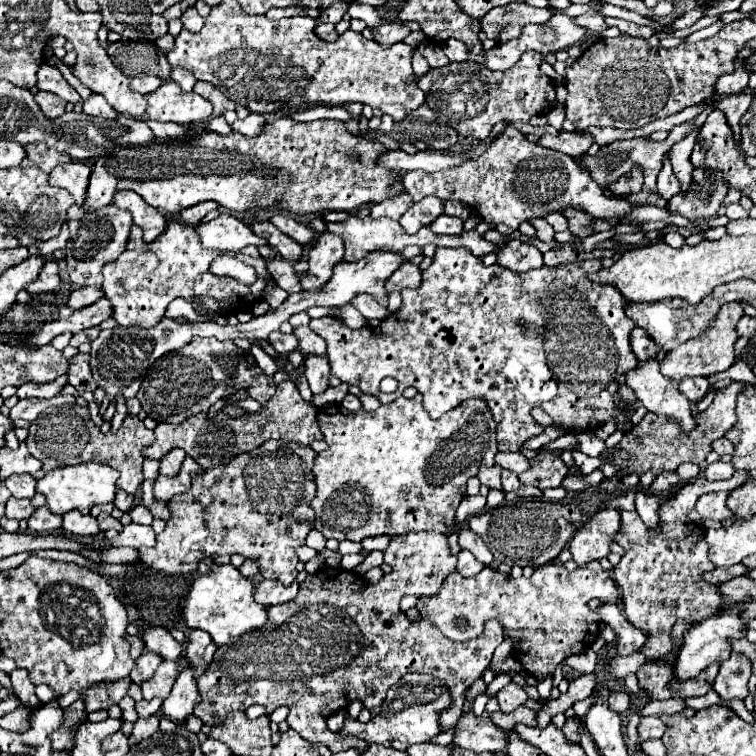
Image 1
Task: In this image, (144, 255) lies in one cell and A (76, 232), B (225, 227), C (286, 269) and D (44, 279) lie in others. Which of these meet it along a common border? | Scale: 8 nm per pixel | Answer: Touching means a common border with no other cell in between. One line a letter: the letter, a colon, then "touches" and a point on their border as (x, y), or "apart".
A: touches (117, 256)
B: touches (219, 249)
C: touches (266, 269)
D: apart

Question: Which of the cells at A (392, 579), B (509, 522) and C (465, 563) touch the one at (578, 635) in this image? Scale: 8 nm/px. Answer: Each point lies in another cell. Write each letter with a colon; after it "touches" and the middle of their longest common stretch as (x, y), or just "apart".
A: touches (465, 640)
B: touches (545, 564)
C: touches (469, 576)

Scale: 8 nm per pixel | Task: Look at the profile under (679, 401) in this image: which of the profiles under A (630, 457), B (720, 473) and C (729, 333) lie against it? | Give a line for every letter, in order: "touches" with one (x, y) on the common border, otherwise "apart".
A: touches (678, 420)
B: apart
C: touches (666, 375)

